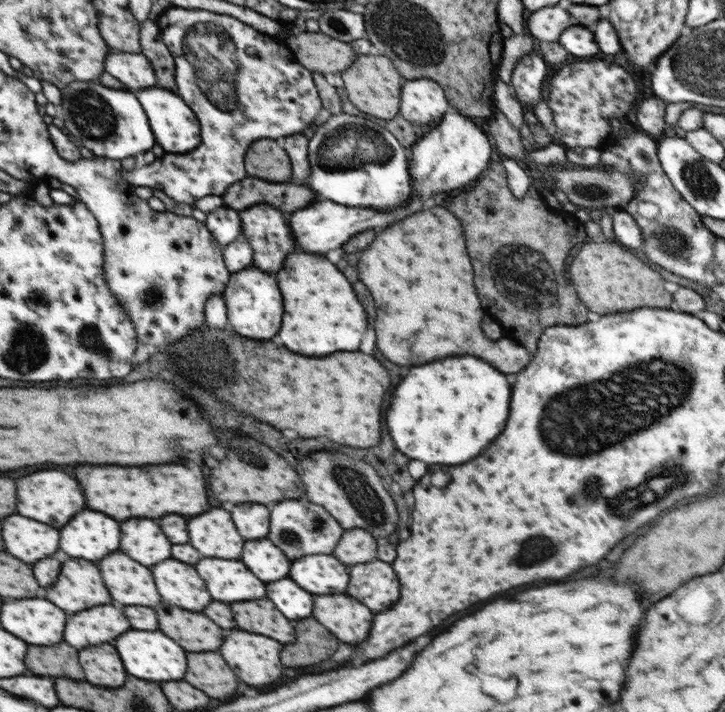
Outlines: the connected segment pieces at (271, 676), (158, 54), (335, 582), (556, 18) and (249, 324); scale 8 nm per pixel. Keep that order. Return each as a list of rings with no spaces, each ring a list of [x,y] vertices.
[[[236,628],[224,638],[220,654],[242,682],[250,686],[266,686],[274,684],[282,674],[280,648],[280,642],[272,638]]]
[[[150,20],[145,21],[141,29],[139,38],[142,43],[142,52],[148,57],[150,65],[157,73],[160,86],[176,92],[175,62],[161,38],[161,30],[158,29],[156,22]]]
[[[312,554],[292,562],[290,578],[312,594],[346,592],[348,572],[330,554]]]
[[[548,6],[530,15],[527,33],[538,41],[556,42],[568,26],[572,26],[568,12],[560,6]]]
[[[254,266],[231,273],[230,280],[224,287],[223,297],[226,301],[227,318],[238,334],[246,338],[260,338],[260,340],[278,334],[284,308],[282,308],[282,294],[278,290],[274,276]]]

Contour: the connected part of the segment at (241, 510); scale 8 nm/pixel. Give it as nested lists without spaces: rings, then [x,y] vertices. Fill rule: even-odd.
[[[238,504],[232,510],[232,520],[244,538],[264,538],[268,534],[268,508],[260,504]]]

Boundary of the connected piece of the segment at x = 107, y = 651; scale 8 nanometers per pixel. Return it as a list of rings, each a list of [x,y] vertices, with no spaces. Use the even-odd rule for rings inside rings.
[[[88,646],[88,650],[80,650],[80,662],[84,662],[84,670],[88,670],[88,682],[94,686],[122,686],[126,680],[124,666],[118,658],[114,646]]]

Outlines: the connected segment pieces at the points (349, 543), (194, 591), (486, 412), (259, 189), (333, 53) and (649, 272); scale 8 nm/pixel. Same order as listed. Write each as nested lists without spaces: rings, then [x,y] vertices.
[[[353,528],[344,530],[334,556],[342,564],[362,564],[376,558],[376,539],[364,529]]]
[[[168,558],[168,562],[160,562],[160,566],[154,566],[152,570],[156,570],[156,582],[160,582],[160,594],[164,594],[164,600],[168,600],[170,604],[184,606],[184,610],[192,610],[192,612],[200,612],[208,606],[210,594],[204,586],[204,580],[196,574],[194,566]]]
[[[450,356],[410,368],[386,408],[386,428],[396,448],[426,464],[462,464],[478,456],[504,430],[510,384],[502,372],[474,356]]]
[[[248,176],[230,185],[221,197],[224,206],[237,211],[254,205],[270,204],[287,215],[316,201],[314,192],[305,185],[296,182],[272,183]]]
[[[320,31],[297,32],[286,36],[283,43],[293,52],[297,61],[312,73],[343,73],[356,58],[348,42]]]
[[[609,241],[584,243],[570,264],[570,282],[576,288],[580,300],[598,314],[636,310],[640,306],[668,308],[672,294],[664,290],[662,276],[646,266],[634,254],[622,250],[622,246]]]

